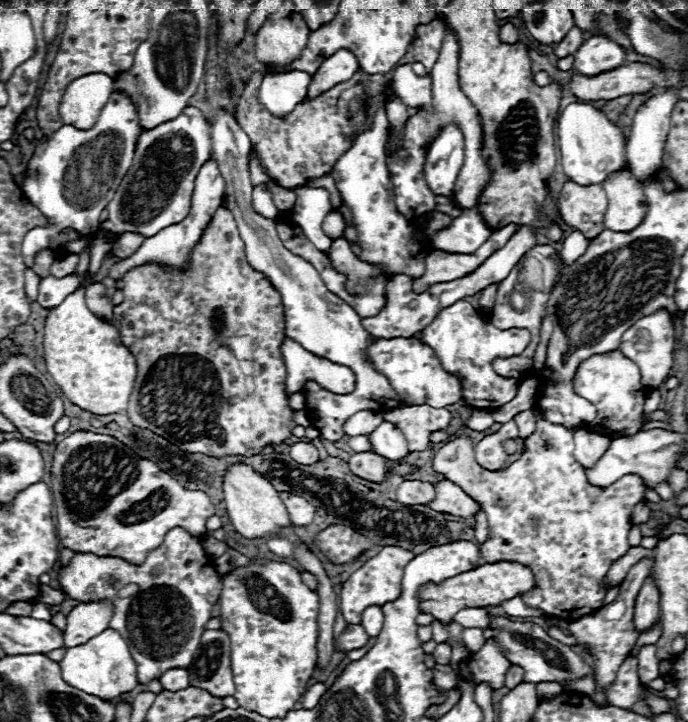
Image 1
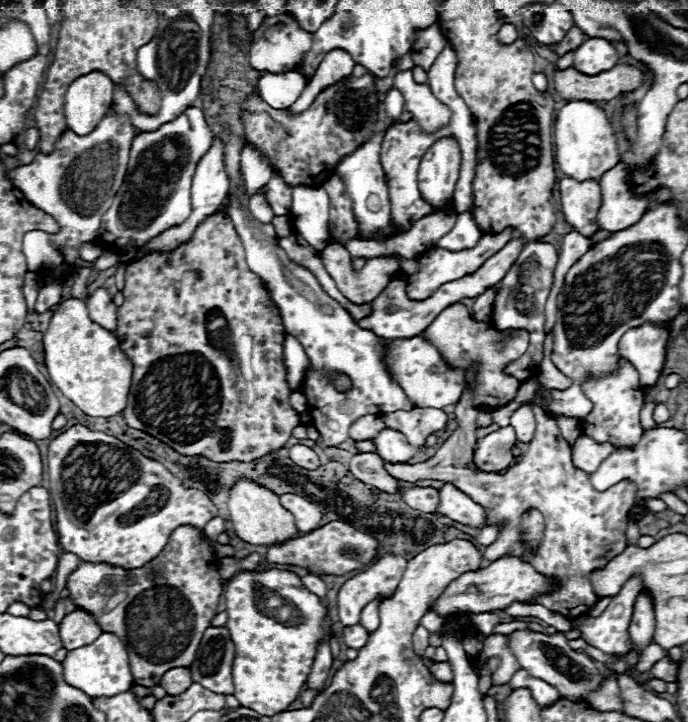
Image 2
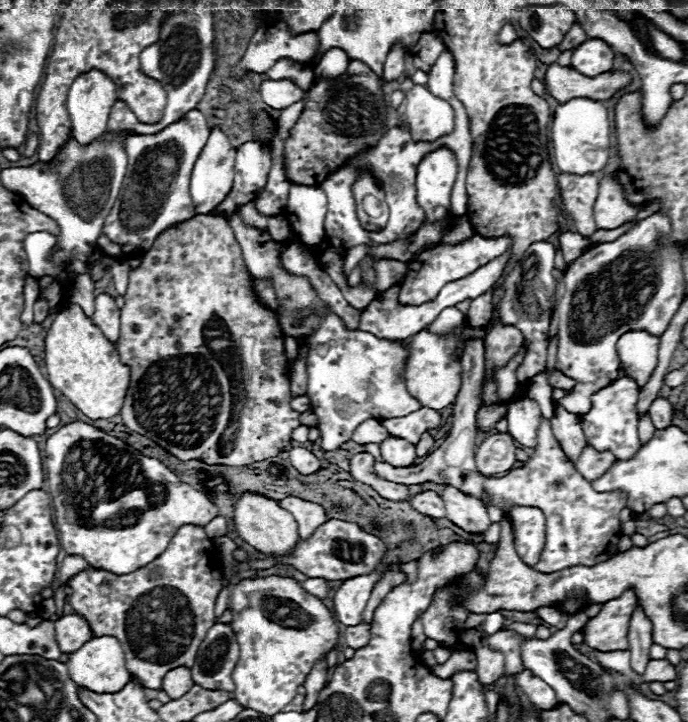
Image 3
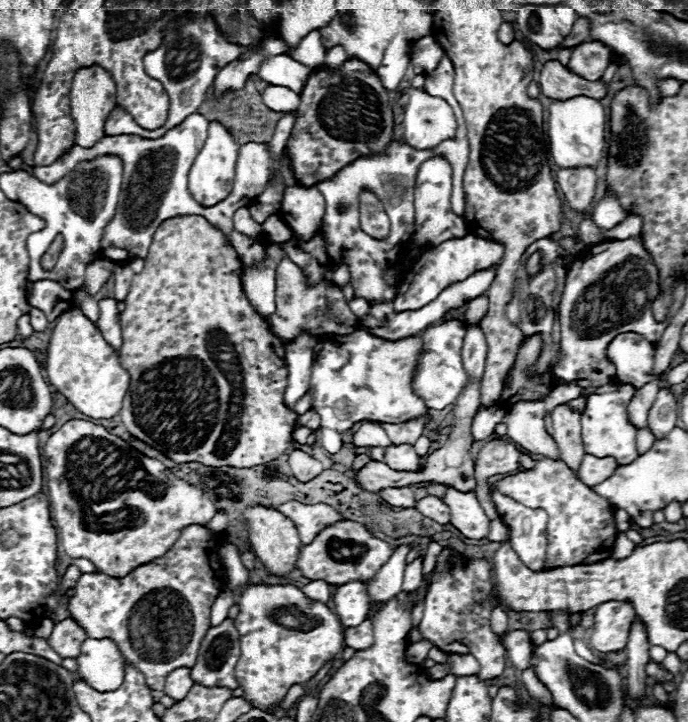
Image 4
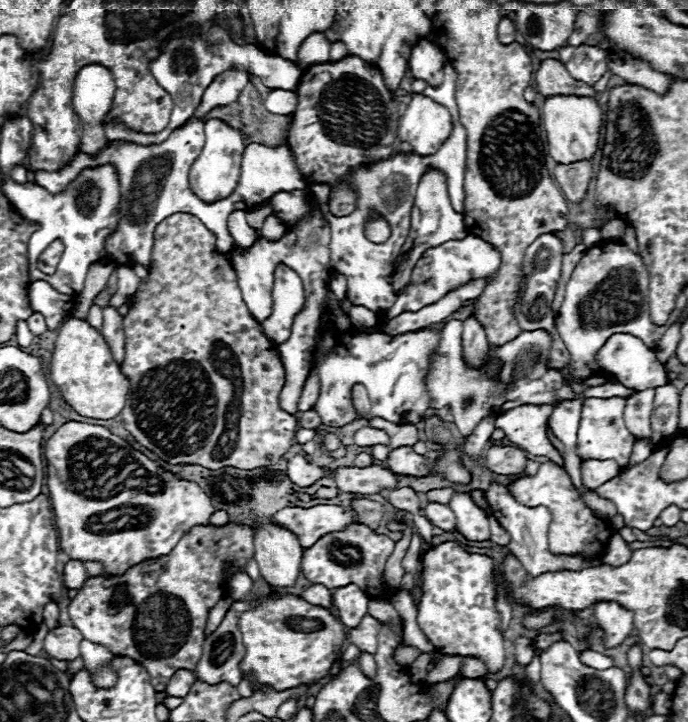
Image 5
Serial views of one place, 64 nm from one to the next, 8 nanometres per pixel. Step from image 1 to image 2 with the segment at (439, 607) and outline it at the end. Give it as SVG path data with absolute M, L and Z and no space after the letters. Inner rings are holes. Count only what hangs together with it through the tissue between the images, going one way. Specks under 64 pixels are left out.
M502 556L494 560L490 566L480 568L476 572L466 572L452 580L448 588L440 594L440 598L432 604L442 616L456 614L456 612L494 612L494 610L504 610L512 602L522 602L522 604L534 604L534 596L554 592L556 584L554 580L534 572L534 568L520 560L518 556Z

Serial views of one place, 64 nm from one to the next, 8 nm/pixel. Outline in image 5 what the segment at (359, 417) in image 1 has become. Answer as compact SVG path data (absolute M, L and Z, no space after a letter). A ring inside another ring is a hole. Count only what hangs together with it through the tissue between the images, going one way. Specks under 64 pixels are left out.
M364 426L354 434L356 446L374 446L374 444L388 444L388 442L390 442L390 436L384 430L374 430L370 426Z

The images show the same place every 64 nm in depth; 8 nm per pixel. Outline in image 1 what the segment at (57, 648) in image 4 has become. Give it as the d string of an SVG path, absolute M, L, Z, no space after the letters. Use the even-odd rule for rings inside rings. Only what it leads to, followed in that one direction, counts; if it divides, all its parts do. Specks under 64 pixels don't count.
M112 602L104 604L78 604L68 616L66 616L66 630L64 646L72 648L74 644L86 644L86 640L98 636L98 632L104 632L108 628L108 620L112 616Z

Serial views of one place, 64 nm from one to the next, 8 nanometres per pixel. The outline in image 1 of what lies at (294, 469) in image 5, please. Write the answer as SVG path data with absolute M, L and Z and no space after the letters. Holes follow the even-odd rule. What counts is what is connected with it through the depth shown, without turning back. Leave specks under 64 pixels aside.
M296 442L290 446L290 456L298 464L316 464L318 462L318 450L312 444Z

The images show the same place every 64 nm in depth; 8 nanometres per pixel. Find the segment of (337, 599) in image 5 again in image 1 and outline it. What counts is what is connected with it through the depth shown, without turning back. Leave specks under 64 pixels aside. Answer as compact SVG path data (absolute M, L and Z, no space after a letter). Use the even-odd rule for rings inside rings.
M386 546L380 554L376 554L374 558L370 558L360 570L356 570L342 586L340 596L338 596L338 608L342 610L342 616L346 620L346 624L360 624L360 616L362 612L376 604L382 606L386 602L392 602L400 596L400 584L402 584L402 576L404 576L404 568L406 564L414 558L412 552L398 548L398 546Z

